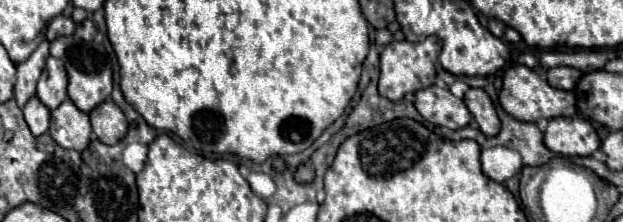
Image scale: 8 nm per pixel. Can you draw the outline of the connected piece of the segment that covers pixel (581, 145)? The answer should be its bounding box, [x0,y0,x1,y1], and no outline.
[544,117,600,155]

